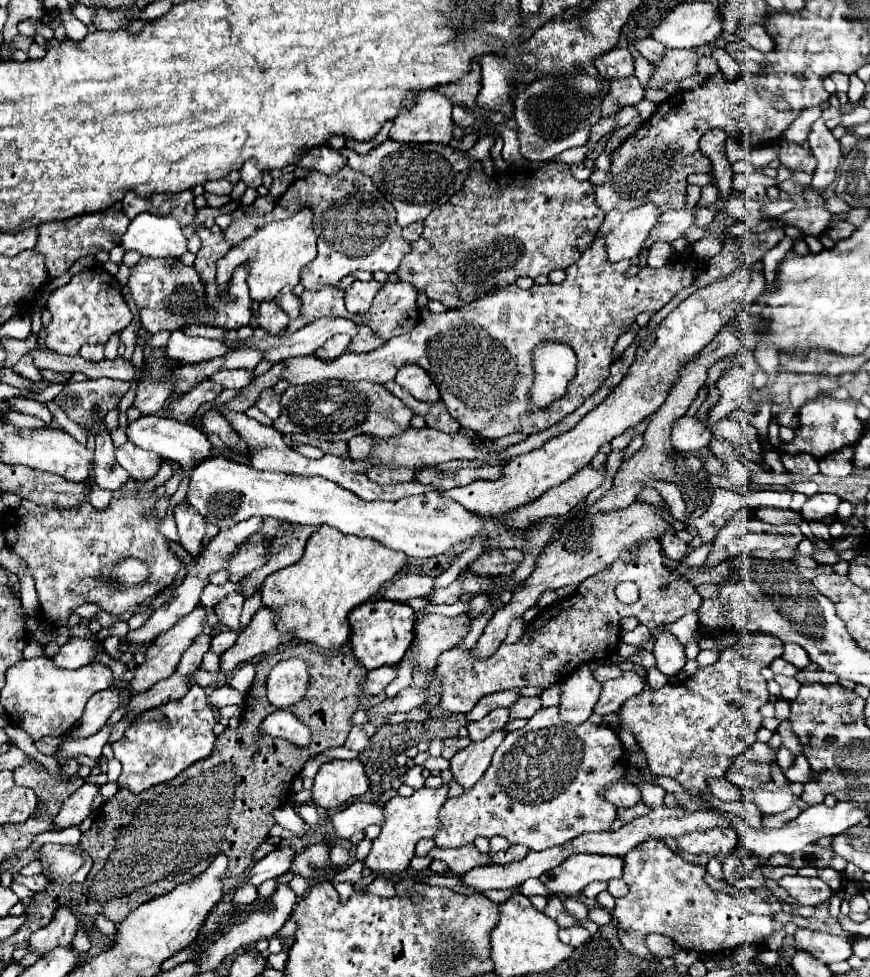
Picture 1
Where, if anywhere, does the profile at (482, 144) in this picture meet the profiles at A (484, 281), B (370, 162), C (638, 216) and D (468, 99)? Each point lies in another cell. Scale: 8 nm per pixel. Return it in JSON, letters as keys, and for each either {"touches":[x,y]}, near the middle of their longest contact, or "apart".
{"A":{"touches":[483,168]},"B":{"touches":[469,157]},"C":"apart","D":"apart"}

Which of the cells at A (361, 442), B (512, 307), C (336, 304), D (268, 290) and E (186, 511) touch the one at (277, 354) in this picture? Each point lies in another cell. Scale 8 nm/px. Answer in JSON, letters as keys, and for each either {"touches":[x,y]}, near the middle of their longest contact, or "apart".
{"A":"apart","B":{"touches":[298,356]},"C":{"touches":[327,318]},"D":"apart","E":"apart"}

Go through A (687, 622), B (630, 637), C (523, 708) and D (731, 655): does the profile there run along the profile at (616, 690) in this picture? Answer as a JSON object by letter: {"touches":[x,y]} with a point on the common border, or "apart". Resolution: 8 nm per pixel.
{"A":"apart","B":"apart","C":"apart","D":{"touches":[631,696]}}

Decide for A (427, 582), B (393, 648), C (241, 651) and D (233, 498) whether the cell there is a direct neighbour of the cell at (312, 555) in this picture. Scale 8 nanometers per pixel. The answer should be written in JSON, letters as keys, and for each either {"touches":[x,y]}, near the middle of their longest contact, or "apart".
{"A":{"touches":[386,584]},"B":{"touches":[349,613]},"C":{"touches":[274,622]},"D":{"touches":[364,537]}}

